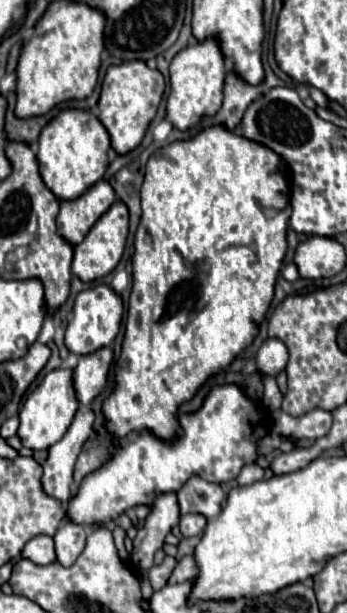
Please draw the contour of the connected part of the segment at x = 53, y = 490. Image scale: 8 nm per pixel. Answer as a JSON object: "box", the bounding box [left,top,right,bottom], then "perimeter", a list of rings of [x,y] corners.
{"box":[42,410,94,504],"perimeter":[[[78,410],[64,438],[48,448],[48,460],[42,466],[44,468],[42,490],[63,504],[66,504],[72,496],[70,484],[72,484],[74,462],[82,450],[82,444],[92,432],[92,424],[94,414]]]}

